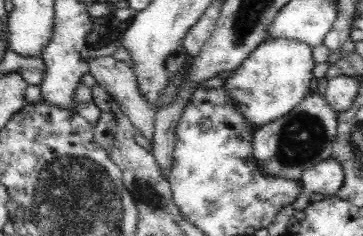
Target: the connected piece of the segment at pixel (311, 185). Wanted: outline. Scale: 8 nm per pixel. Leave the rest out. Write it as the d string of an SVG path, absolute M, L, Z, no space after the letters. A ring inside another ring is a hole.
M331 157L304 170L300 179L310 193L320 193L325 198L336 196L336 191L344 183L344 170Z

